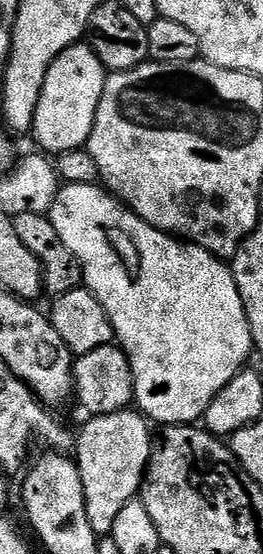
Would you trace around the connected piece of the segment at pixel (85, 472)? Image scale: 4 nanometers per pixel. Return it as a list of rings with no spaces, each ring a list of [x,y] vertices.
[[[137,410],[113,412],[87,421],[78,436],[76,463],[84,486],[88,522],[92,522],[92,530],[99,538],[106,538],[116,526],[116,514],[142,491],[152,447],[151,425]]]

